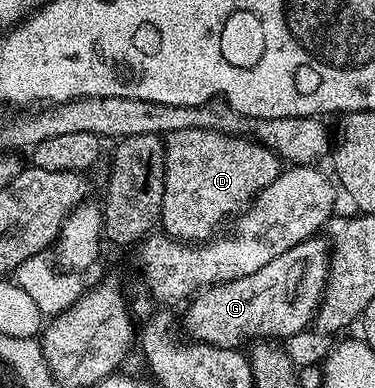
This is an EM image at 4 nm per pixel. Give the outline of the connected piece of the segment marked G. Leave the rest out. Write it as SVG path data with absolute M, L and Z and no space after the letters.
M313 237L294 245L294 249L286 249L286 253L274 257L274 261L246 277L203 288L191 300L193 303L184 315L187 338L215 347L239 348L244 345L240 343L283 341L294 333L309 330L320 309L324 289L328 286L330 247L321 239Z

